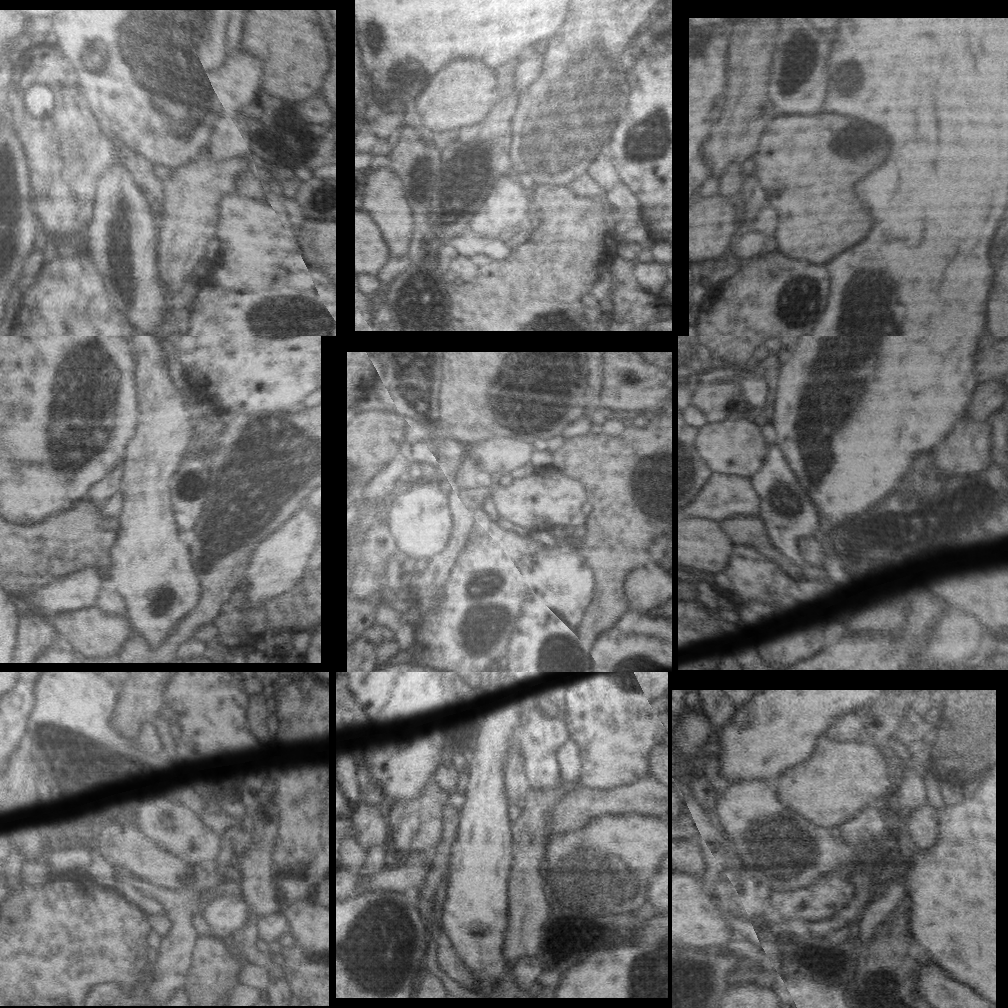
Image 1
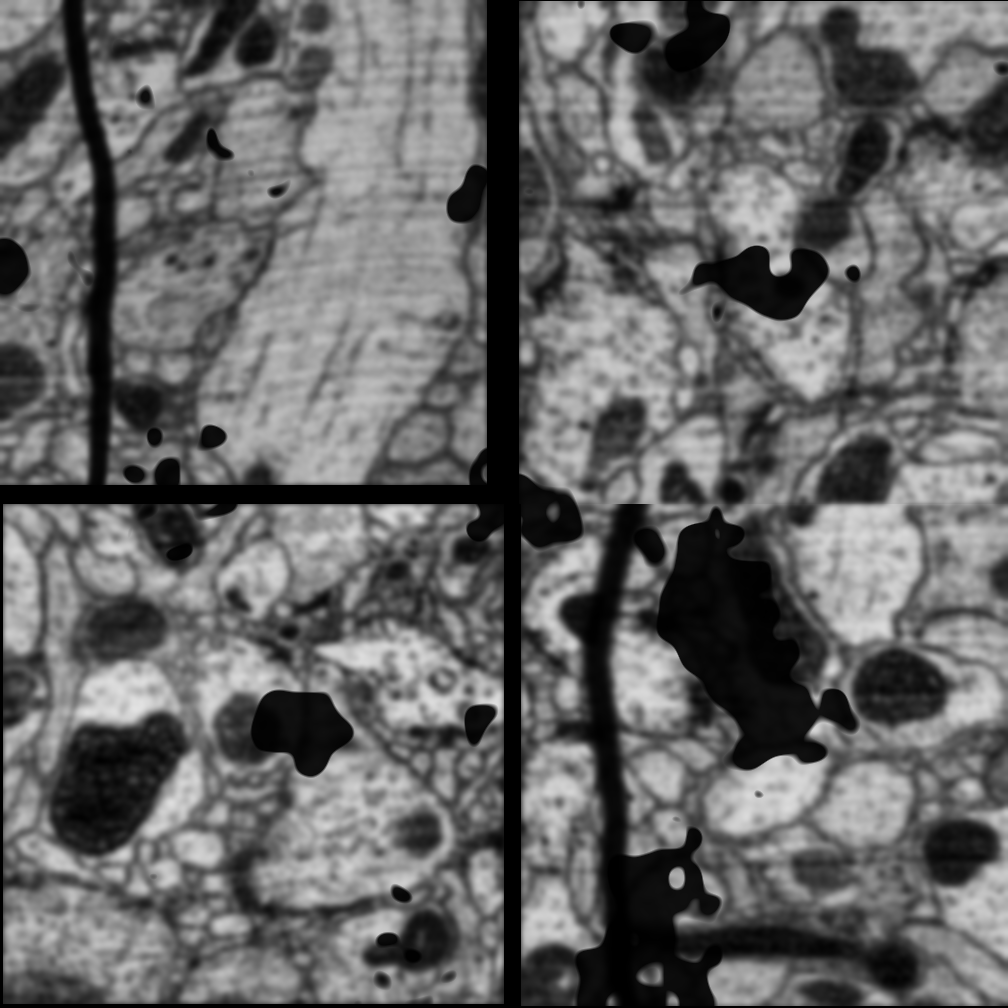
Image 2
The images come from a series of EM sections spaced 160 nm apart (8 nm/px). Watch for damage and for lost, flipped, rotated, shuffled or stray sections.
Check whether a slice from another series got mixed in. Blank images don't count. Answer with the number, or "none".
none

